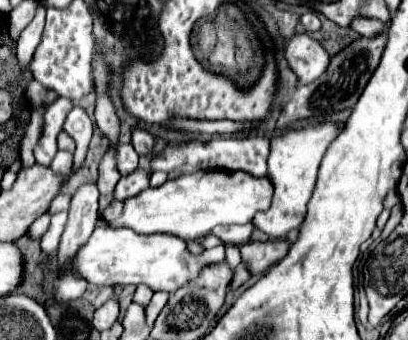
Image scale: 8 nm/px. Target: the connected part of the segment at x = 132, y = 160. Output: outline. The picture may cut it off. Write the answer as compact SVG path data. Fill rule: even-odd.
M117 145L115 149L115 157L117 157L117 171L125 177L131 171L135 171L137 163L139 163L139 155L135 153L133 145Z

